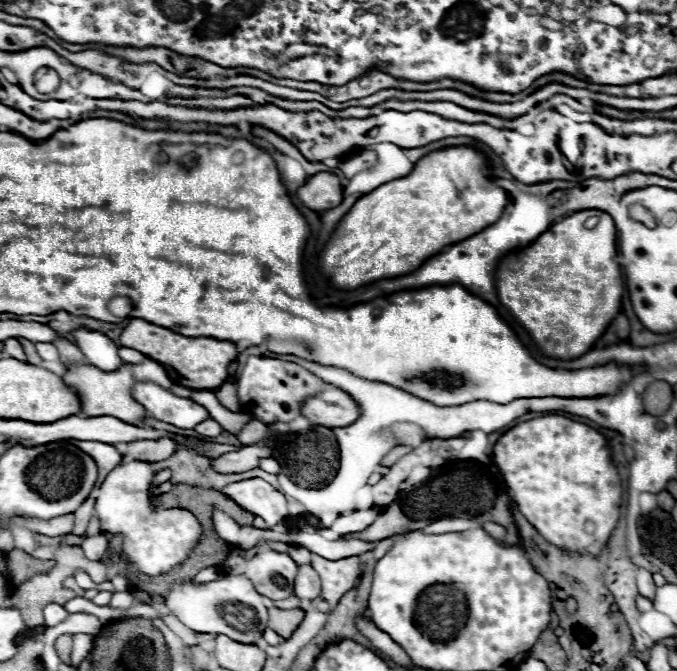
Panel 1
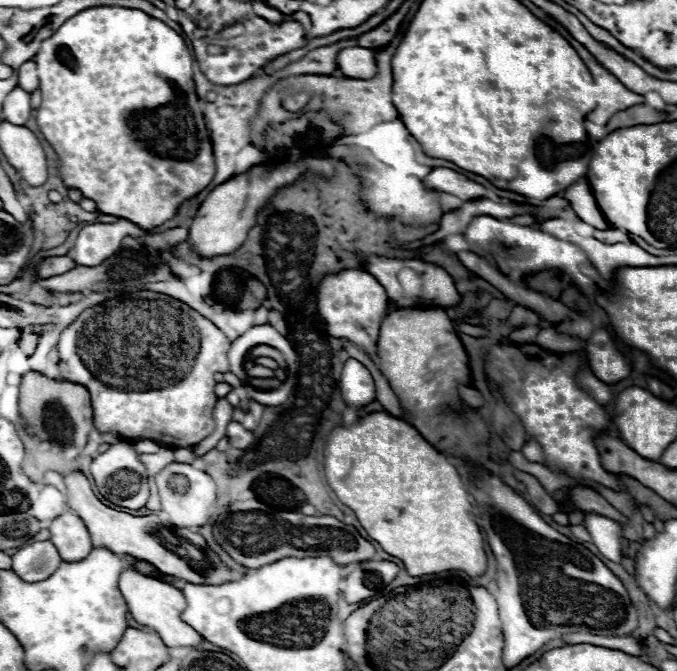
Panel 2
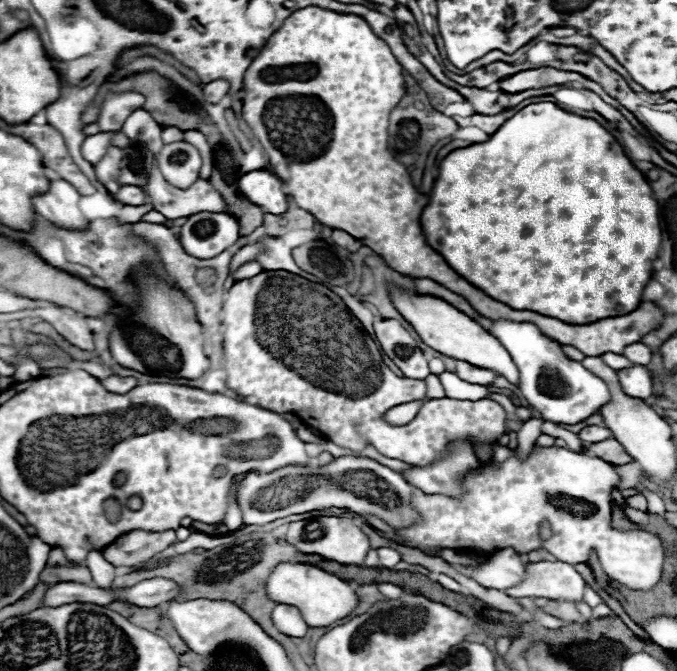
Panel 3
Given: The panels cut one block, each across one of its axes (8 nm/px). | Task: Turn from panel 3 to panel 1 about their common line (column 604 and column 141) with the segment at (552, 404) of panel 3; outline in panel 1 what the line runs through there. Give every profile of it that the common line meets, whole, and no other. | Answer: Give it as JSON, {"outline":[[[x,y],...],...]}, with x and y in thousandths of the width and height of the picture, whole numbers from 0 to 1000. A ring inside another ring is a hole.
{"outline":[[[207,569],[198,575],[195,590],[216,608],[216,614],[239,629],[257,632],[272,641],[290,638],[295,629],[307,626],[310,617],[301,611],[301,605],[278,596],[278,593],[263,593],[254,584],[222,572],[222,569]]]}

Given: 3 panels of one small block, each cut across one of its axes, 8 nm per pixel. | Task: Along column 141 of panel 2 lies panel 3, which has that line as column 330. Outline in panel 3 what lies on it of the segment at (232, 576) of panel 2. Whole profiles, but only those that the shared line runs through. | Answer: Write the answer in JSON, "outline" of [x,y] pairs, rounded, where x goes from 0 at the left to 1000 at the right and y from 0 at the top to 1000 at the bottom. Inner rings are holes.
{"outline":[[[470,769],[461,775],[431,778],[425,784],[422,805],[449,826],[473,826],[482,835],[496,835],[502,841],[526,841],[526,844],[538,841],[538,829],[547,820],[541,796],[520,778],[520,772],[499,772],[499,769]]]}

